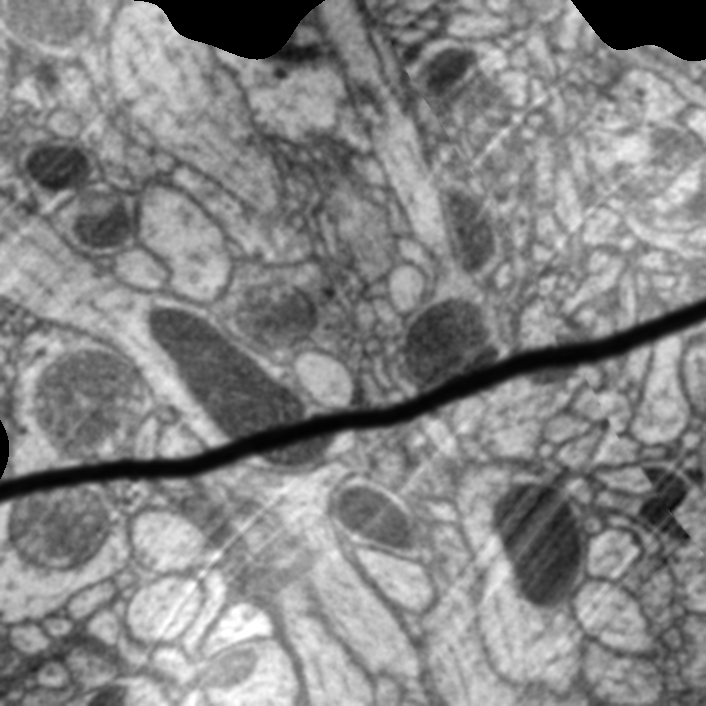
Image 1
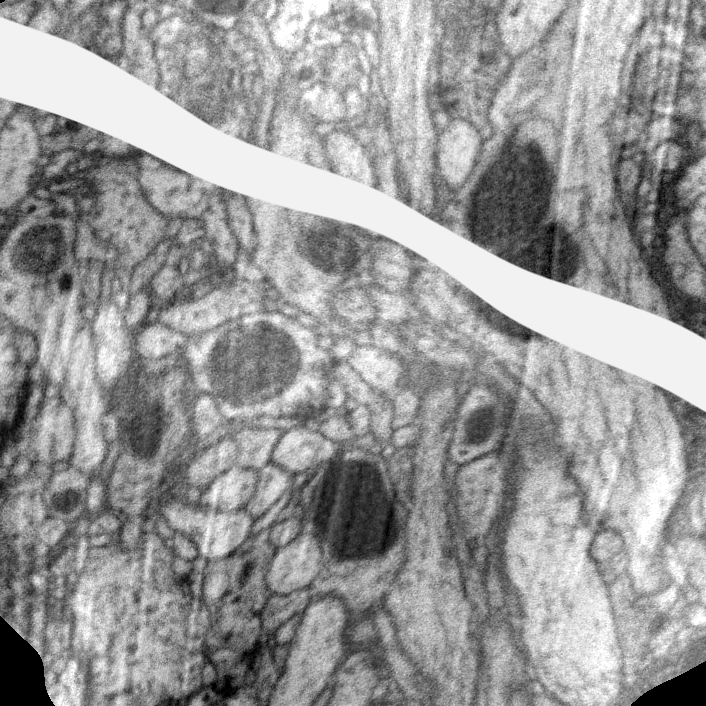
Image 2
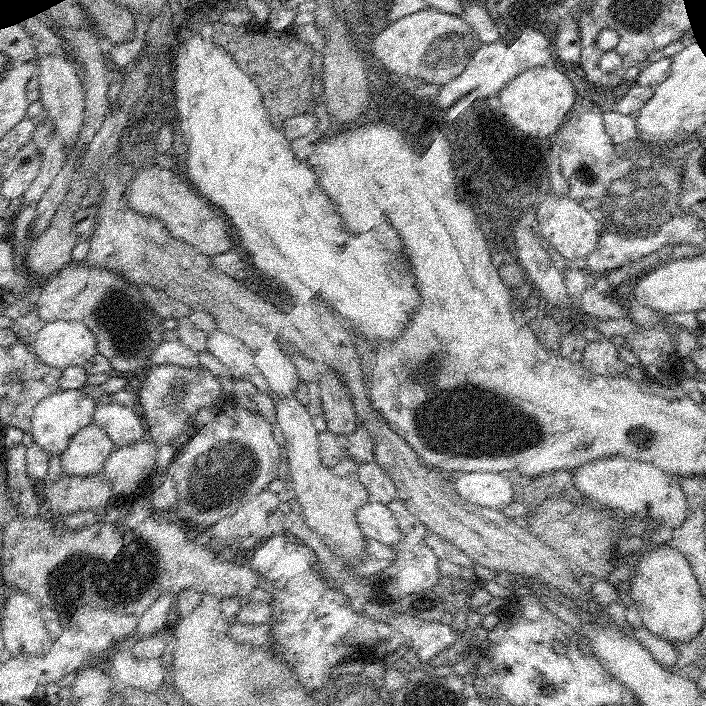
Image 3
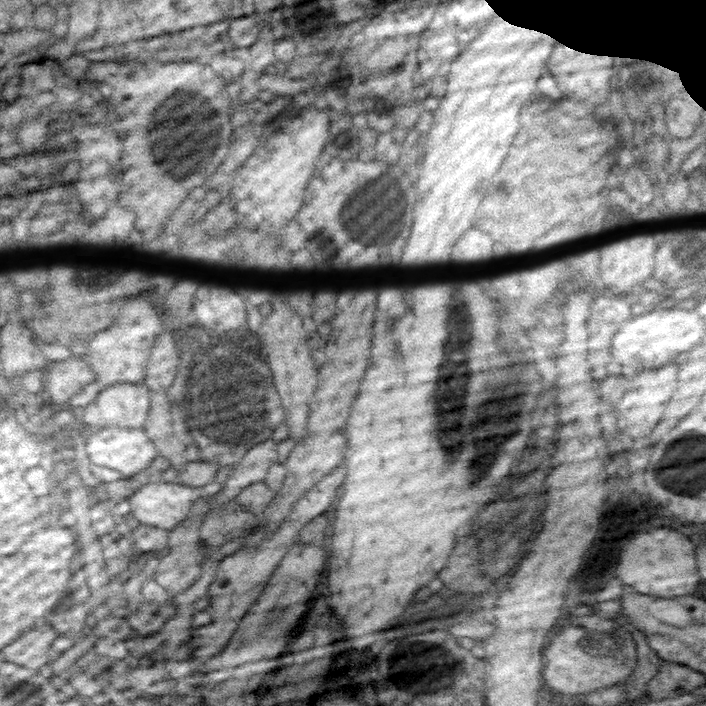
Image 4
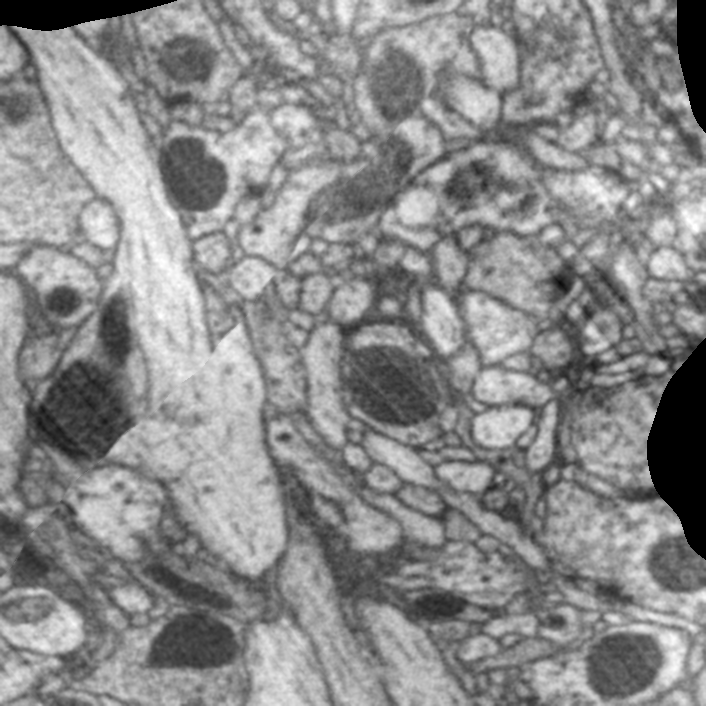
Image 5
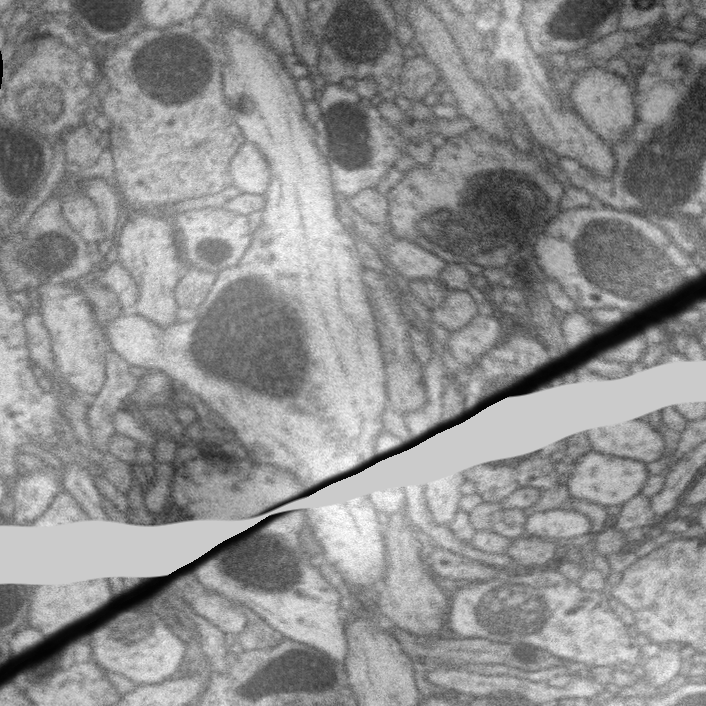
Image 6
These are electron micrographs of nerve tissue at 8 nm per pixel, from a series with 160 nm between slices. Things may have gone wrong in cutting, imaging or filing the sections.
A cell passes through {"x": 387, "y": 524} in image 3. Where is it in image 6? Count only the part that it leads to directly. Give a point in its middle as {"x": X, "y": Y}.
{"x": 412, "y": 260}

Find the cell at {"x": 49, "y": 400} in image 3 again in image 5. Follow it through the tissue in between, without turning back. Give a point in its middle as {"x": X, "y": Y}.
{"x": 500, "y": 427}

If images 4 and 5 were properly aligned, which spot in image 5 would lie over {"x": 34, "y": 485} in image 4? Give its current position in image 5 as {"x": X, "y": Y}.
{"x": 586, "y": 444}

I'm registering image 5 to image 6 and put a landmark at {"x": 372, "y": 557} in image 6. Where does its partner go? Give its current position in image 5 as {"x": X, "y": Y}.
{"x": 255, "y": 502}

